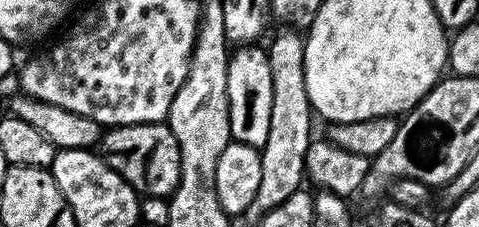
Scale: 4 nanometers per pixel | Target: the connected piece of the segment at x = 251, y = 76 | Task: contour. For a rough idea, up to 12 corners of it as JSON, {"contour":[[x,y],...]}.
{"contour":[[266,47],[230,53],[232,141],[261,150],[273,115]]}

